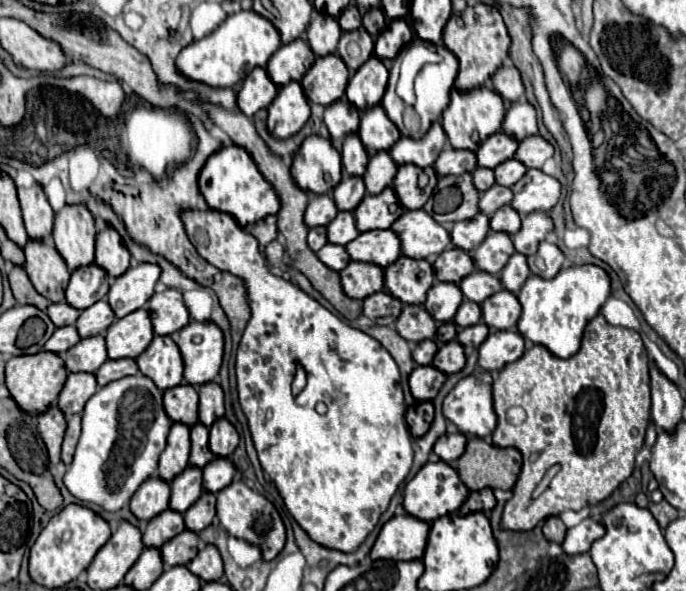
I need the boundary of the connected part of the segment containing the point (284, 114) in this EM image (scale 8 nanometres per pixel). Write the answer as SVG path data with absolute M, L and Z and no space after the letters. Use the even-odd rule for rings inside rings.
M297 81L279 89L277 97L267 107L267 131L275 139L293 137L309 119L311 109Z

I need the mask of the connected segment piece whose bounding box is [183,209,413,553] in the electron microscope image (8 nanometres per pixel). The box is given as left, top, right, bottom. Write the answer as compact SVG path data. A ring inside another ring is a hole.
M185 211L183 213L183 221L187 227L187 235L191 239L191 243L195 245L197 253L209 261L211 265L215 265L219 271L229 271L231 275L237 275L239 279L243 279L245 289L247 289L247 301L251 307L251 319L243 331L239 349L237 349L237 357L235 357L235 373L237 373L237 391L239 391L239 405L247 417L249 423L249 431L253 437L253 445L257 449L259 461L263 471L271 477L271 481L275 483L279 495L283 497L289 513L295 517L295 521L305 529L305 533L319 545L323 547L331 547L331 549L339 549L345 553L355 551L365 539L367 535L375 529L375 525L379 523L381 513L387 509L391 497L395 495L399 483L407 477L409 469L411 469L411 461L413 461L413 447L411 447L411 435L409 429L405 427L405 401L403 401L403 389L401 389L401 381L399 381L399 367L393 361L393 357L389 355L389 351L373 337L369 337L367 333L347 325L345 321L341 321L337 315L333 315L331 311L327 311L323 305L319 305L313 297L309 297L303 289L299 289L297 285L293 285L289 279L273 275L271 267L267 265L267 257L261 253L257 239L247 233L245 229L237 227L237 223L233 223L231 215L225 215L221 211ZM295 361L301 361L305 371L307 371L307 387L293 397L291 395L291 381L295 375ZM317 403L323 403L327 407L325 413L317 413Z

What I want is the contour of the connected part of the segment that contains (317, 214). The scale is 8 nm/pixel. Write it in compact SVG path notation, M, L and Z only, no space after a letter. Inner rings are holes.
M317 195L309 205L307 205L307 211L305 211L305 225L311 229L311 227L323 227L323 225L329 225L335 215L337 215L337 207L333 203L333 199L329 195Z

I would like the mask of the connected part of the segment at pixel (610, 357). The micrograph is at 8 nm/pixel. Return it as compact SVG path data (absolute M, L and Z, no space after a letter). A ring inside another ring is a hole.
M601 315L593 317L589 323L587 323L587 329L585 329L585 335L583 335L583 343L581 343L581 349L569 357L569 359L557 359L553 355L549 355L549 351L541 345L533 345L531 349L527 349L517 361L505 365L497 377L493 379L493 407L495 407L495 413L497 413L497 427L493 431L493 445L497 447L515 447L523 453L523 467L521 467L521 473L519 473L519 479L517 483L513 485L513 497L505 503L505 509L503 509L503 517L501 517L501 529L511 529L511 531L531 531L535 529L541 521L553 517L553 515L559 515L563 509L575 509L575 511L581 511L583 507L587 505L597 505L601 503L603 499L607 499L633 471L635 467L635 453L641 449L643 441L645 441L645 427L649 423L649 415L651 415L651 377L649 377L649 359L647 359L647 351L645 351L645 345L643 345L643 339L641 335L635 331L635 329L627 329L627 327L611 327L605 323L605 319ZM513 405L519 405L525 409L527 413L527 419L521 423L521 425L511 425L507 419L505 419L505 413L509 407ZM553 465L561 465L561 469L553 475L551 483L549 483L549 489L547 493L541 493L541 497L537 499L531 499L531 493L535 491L535 487L541 483L541 479L545 477L545 473L553 467Z

